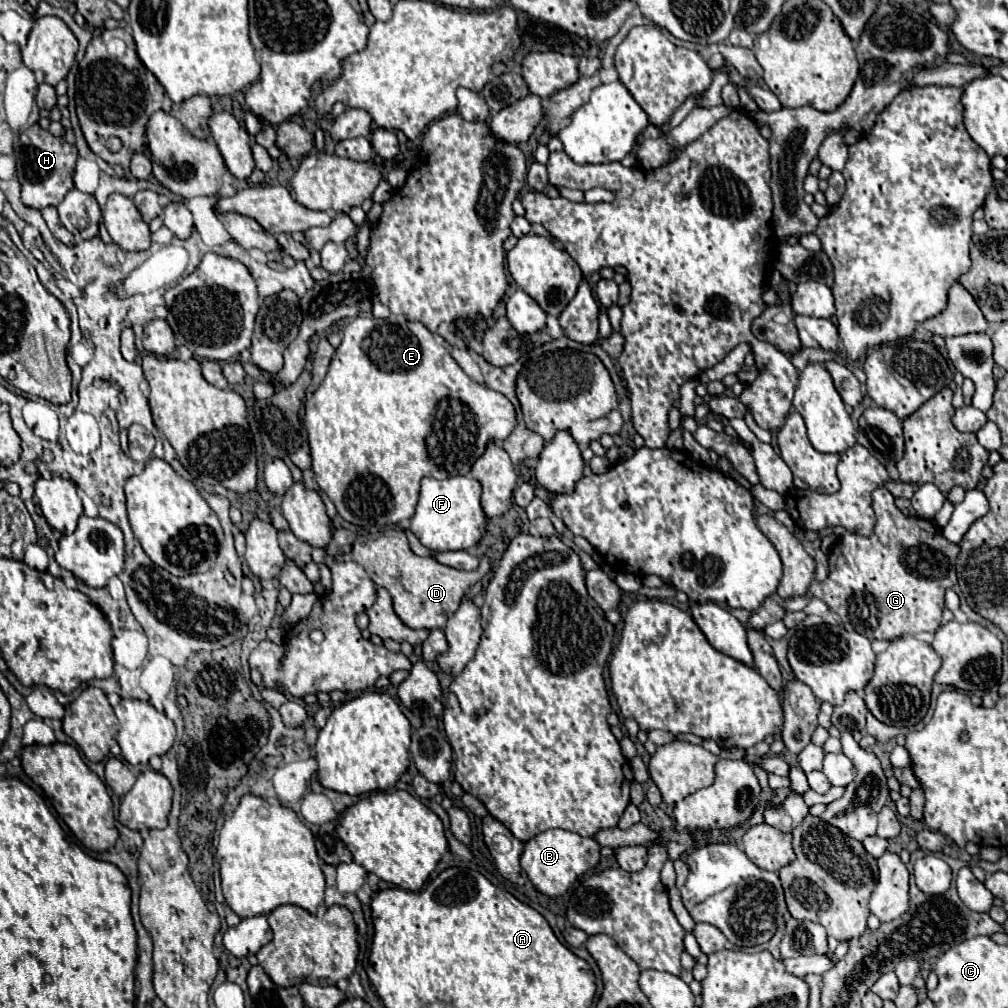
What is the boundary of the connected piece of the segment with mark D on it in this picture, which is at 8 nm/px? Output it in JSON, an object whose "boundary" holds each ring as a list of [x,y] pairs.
{"boundary":[[[384,530],[378,534],[358,536],[354,542],[354,550],[347,555],[334,557],[335,561],[355,561],[364,566],[368,576],[382,588],[386,588],[394,600],[394,612],[396,616],[408,626],[408,628],[442,628],[452,616],[460,602],[464,592],[480,582],[490,571],[491,561],[482,557],[476,570],[456,570],[450,566],[444,566],[436,562],[430,556],[416,556],[402,530]]]}

